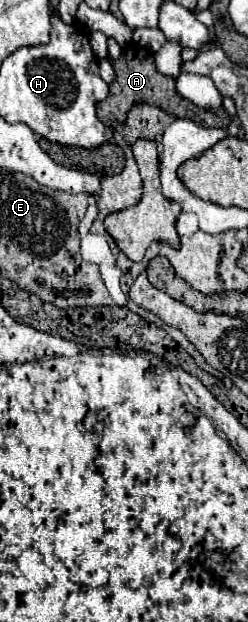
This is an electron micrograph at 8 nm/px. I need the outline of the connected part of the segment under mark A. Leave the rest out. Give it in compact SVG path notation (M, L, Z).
M132 44L128 48L122 50L122 56L118 60L112 62L114 70L116 70L116 80L110 84L110 94L106 100L102 100L98 104L98 118L102 122L106 122L108 126L114 126L114 124L122 124L126 120L126 114L132 106L136 104L152 104L152 106L158 106L162 108L164 112L176 116L176 118L186 118L186 120L192 120L196 122L198 126L204 126L204 128L224 128L230 124L230 116L224 112L224 108L218 108L214 110L214 114L208 110L200 110L198 106L194 106L190 100L182 98L176 94L174 90L174 78L170 76L164 76L160 74L156 68L154 68L154 56L152 52L140 48L138 44Z

